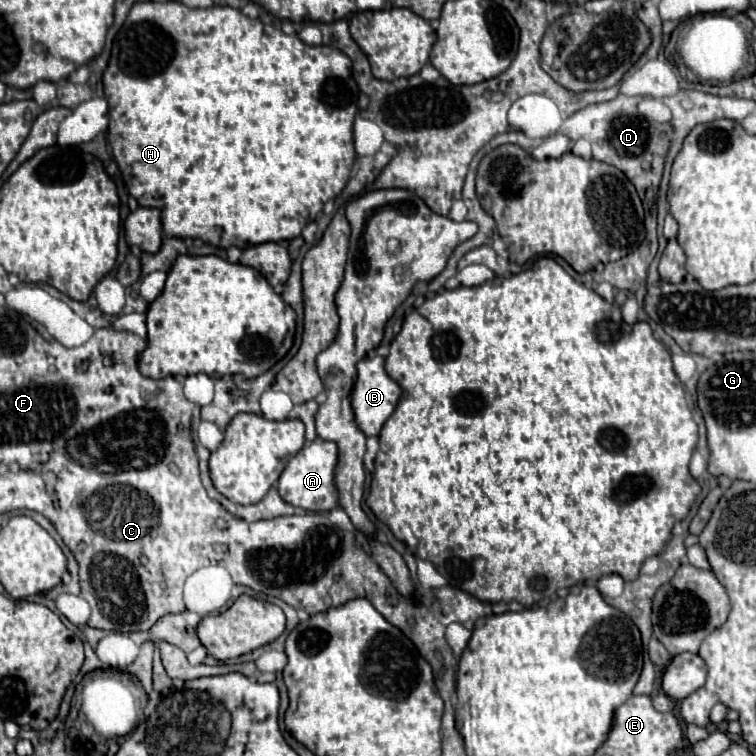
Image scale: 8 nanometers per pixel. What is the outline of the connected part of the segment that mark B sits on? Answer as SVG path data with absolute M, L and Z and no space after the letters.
M366 356L364 360L358 362L356 368L358 368L358 380L352 390L352 406L354 406L356 422L366 436L378 436L384 422L394 412L394 408L402 396L402 388L386 374L382 356L370 356L370 358Z

